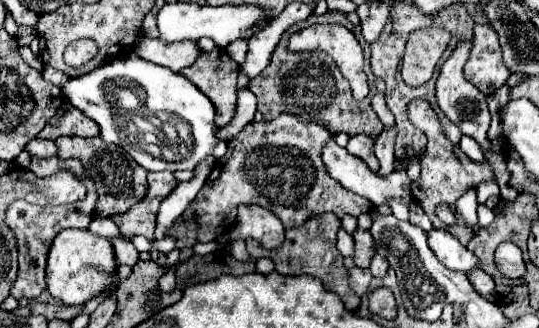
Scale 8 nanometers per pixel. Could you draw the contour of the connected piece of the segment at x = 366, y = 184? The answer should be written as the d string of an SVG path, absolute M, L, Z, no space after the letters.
M333 138L325 144L325 150L323 150L323 162L325 162L325 170L329 170L329 176L335 178L337 182L341 182L347 190L359 194L359 196L365 196L369 198L375 206L381 206L385 204L389 198L403 198L403 200L411 200L411 190L409 190L409 176L405 170L395 170L393 174L381 178L377 176L375 172L371 172L365 162L361 162L359 158L351 156L345 148L341 148Z

